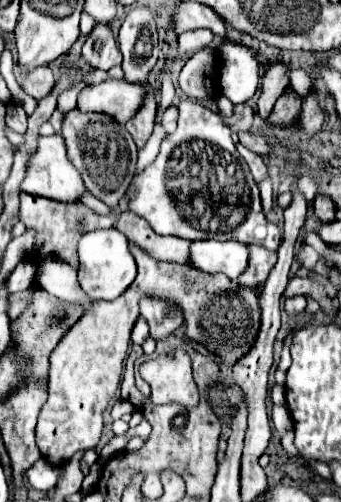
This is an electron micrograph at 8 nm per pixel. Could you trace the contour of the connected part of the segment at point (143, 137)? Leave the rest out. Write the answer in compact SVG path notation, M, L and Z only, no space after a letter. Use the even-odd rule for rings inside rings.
M148 87L148 95L144 99L142 109L136 113L136 117L132 121L125 124L127 131L132 135L134 143L138 149L142 149L152 133L152 125L154 125L154 115L156 115L156 101L154 101L154 93Z

